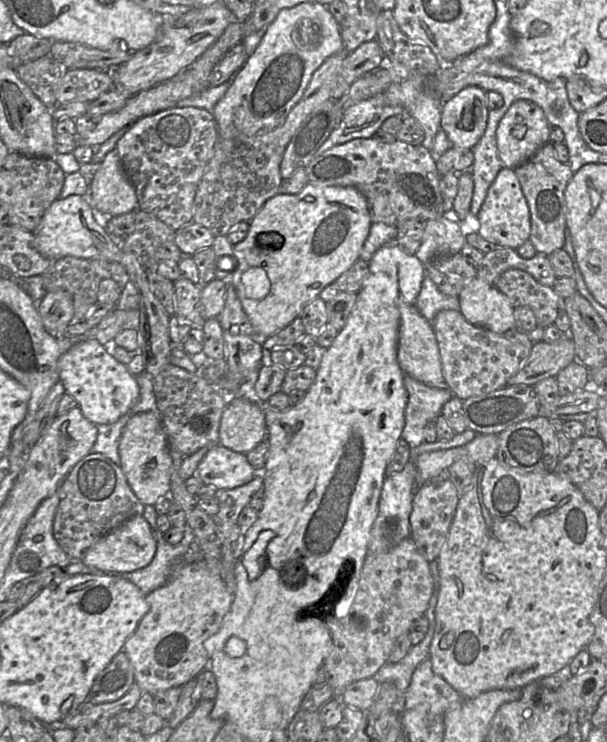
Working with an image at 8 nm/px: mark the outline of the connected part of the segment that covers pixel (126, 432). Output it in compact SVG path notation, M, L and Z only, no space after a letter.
M159 412L132 416L123 428L119 444L120 468L136 497L143 505L155 505L170 489L171 456Z

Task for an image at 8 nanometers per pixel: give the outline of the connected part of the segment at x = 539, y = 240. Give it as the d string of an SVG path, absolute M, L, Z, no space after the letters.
M552 142L544 144L529 160L514 168L530 210L529 239L539 254L549 255L565 244L565 189L574 175L568 163L560 162Z

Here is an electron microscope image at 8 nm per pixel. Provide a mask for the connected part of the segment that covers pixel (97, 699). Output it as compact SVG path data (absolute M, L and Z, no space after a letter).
M122 650L96 676L85 697L85 702L101 704L116 701L127 693L134 682L133 667Z

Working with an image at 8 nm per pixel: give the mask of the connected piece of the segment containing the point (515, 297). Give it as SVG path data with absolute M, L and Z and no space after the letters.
M509 269L495 282L514 308L528 306L534 312L537 326L544 329L553 325L565 312L565 300L552 287L537 282L530 274L519 269Z

